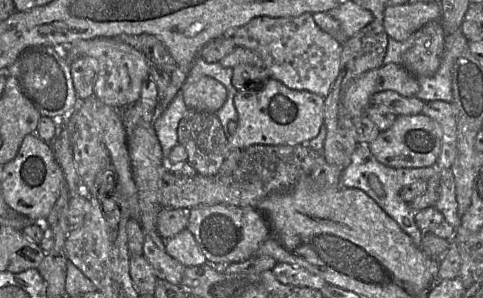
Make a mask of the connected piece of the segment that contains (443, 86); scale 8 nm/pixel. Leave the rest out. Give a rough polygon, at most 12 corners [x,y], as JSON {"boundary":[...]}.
{"boundary":[[447,37],[440,66],[420,77],[416,97],[452,102],[453,58]]}

